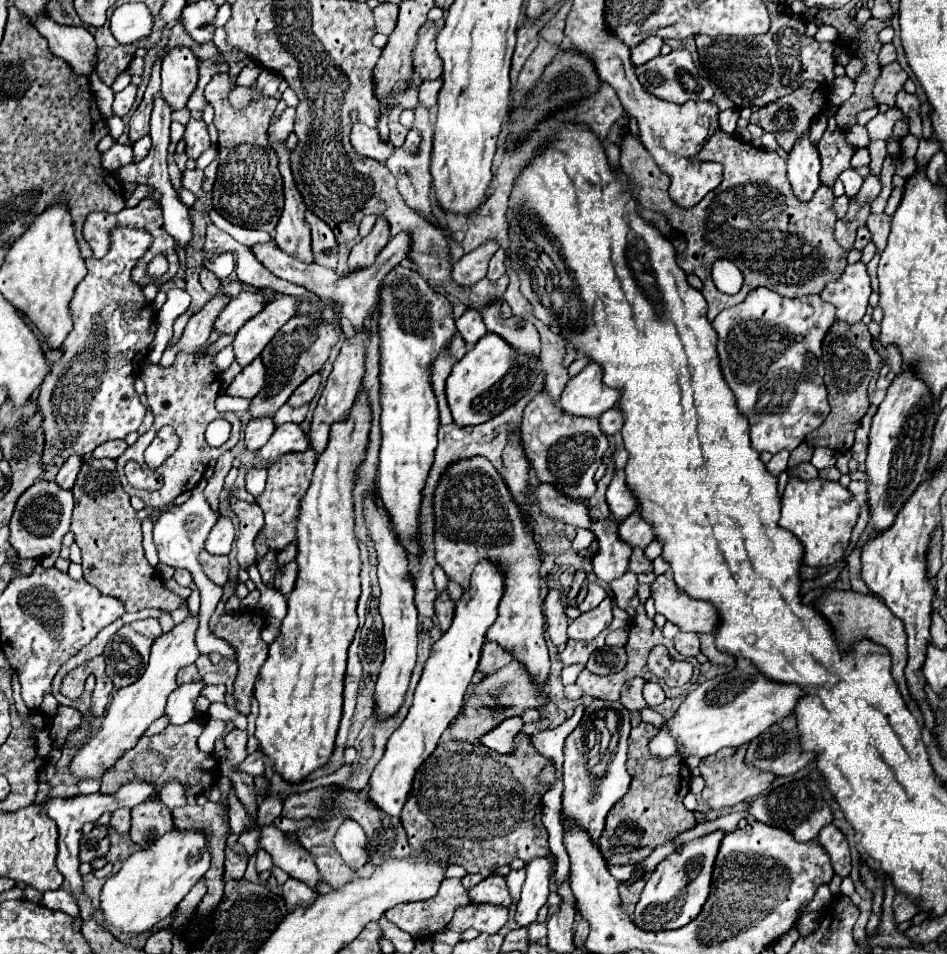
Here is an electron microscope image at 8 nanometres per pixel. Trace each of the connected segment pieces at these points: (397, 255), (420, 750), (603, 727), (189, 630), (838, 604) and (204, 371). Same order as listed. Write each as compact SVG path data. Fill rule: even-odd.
M393 236L389 240L389 244L377 254L375 262L367 268L357 268L353 272L347 272L347 274L337 274L335 270L331 268L323 268L319 264L303 264L291 256L287 256L285 252L281 252L275 244L255 244L251 246L251 250L255 252L257 260L269 270L273 272L277 278L283 278L283 280L289 280L293 284L299 284L307 290L311 290L313 294L317 294L321 300L329 302L339 318L343 322L347 322L355 332L363 332L365 330L365 320L367 316L371 314L371 308L379 302L379 284L383 280L383 276L393 268L397 266L409 252L409 236Z
M489 562L477 564L471 576L471 590L463 594L461 600L457 602L451 628L433 644L431 656L427 658L423 676L417 684L409 714L401 722L401 726L391 734L385 756L381 758L381 762L375 766L371 774L369 798L383 812L391 816L401 816L401 810L411 790L411 782L413 782L417 768L437 748L443 730L461 712L465 690L475 674L475 668L481 656L485 632L497 618L497 604L501 600L501 588L503 588L501 570Z
M595 698L577 724L577 728L567 736L563 754L563 812L577 824L585 826L593 842L599 840L605 828L605 816L621 800L629 788L631 776L625 768L627 760L627 738L631 732L631 714L623 704L607 704Z
M189 614L181 624L175 624L169 632L161 634L153 642L145 674L135 684L121 688L113 694L111 708L107 708L99 730L91 734L91 738L77 750L71 762L71 772L79 780L101 778L115 764L115 760L119 760L129 748L133 748L133 744L137 744L147 726L159 716L163 716L167 696L177 688L177 672L199 658L199 650L195 646L197 628L199 628L199 616Z
M827 590L823 594L823 598L819 598L815 602L815 608L833 624L833 628L837 628L837 638L843 648L847 648L853 640L859 640L863 636L885 646L891 654L891 660L893 660L891 674L899 686L899 692L901 692L905 704L913 702L909 688L907 688L907 680L905 680L905 666L907 666L905 628L903 628L901 620L897 620L897 616L893 616L893 612L889 612L889 608L885 608L885 602L877 600L875 594L859 594L855 590Z
M205 344L205 348L201 348L201 358L195 360L195 356L183 356L183 352L177 354L175 362L167 368L159 366L159 364L151 364L147 366L139 378L145 382L147 386L147 402L149 402L149 408L155 416L155 426L165 426L165 424L171 424L181 440L179 448L175 450L175 454L171 458L167 458L155 472L163 476L165 484L161 490L157 492L143 492L143 490L135 490L133 486L129 486L125 474L123 474L123 466L125 462L129 460L129 452L133 452L133 460L141 462L143 468L145 466L145 458L143 458L143 452L141 452L141 446L149 446L151 440L155 438L155 432L157 428L151 428L147 434L139 436L137 442L133 446L129 446L119 458L117 458L117 470L119 470L119 476L121 476L121 484L123 484L123 490L129 494L129 496L139 496L143 502L145 502L145 510L151 510L149 518L155 522L163 512L167 512L169 508L173 508L173 502L175 498L181 494L181 492L187 492L187 490L193 490L197 486L197 482L203 478L203 472L207 468L207 464L211 460L217 460L223 452L231 450L237 440L239 440L239 432L241 432L241 422L239 418L233 414L233 412L217 412L215 410L215 398L221 390L221 382L219 382L219 376L213 374L213 358L207 358L207 348L209 344ZM215 418L225 418L233 430L231 430L231 436L229 440L219 446L219 448L211 448L205 440L205 428L211 420Z

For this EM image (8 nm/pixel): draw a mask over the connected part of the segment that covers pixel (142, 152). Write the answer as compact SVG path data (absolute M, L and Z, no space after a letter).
M143 136L133 144L133 152L137 154L137 160L143 160L149 154L149 144L151 144L151 136Z

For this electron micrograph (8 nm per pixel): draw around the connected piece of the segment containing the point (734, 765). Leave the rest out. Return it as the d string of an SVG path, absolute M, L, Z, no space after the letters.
M725 748L713 756L705 756L699 762L699 772L705 780L705 790L703 790L703 802L711 808L711 810L721 810L727 806L735 806L739 802L745 802L753 796L759 796L763 790L767 790L773 782L773 774L761 772L757 768L749 768L743 764L743 756L745 756L745 748Z

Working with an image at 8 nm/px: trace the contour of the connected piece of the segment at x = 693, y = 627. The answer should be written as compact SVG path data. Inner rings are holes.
M657 576L651 584L651 598L655 600L655 608L669 622L677 624L681 630L689 632L713 632L717 626L717 612L713 606L703 600L693 600L687 594L679 592L671 578Z

